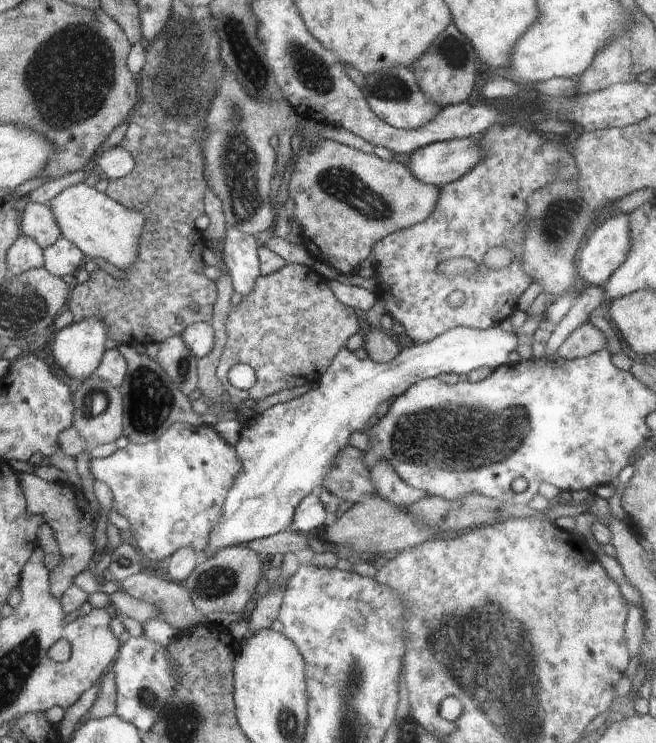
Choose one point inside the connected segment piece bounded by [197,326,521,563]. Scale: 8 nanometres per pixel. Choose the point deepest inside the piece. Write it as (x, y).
(285, 452)

